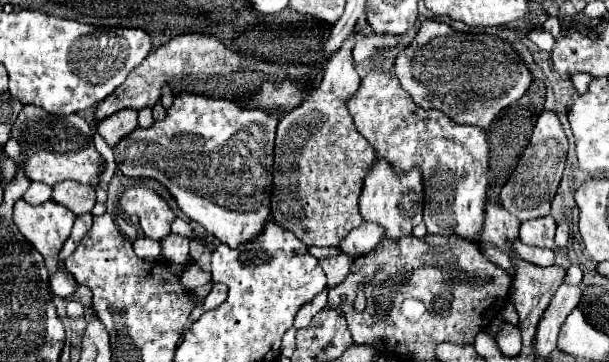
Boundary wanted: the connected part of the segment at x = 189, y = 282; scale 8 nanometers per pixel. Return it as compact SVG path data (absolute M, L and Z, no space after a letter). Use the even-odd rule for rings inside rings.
M189 262L187 268L185 268L183 274L181 274L181 280L183 280L185 288L191 288L191 290L193 290L193 288L199 288L199 286L207 284L207 282L211 280L211 274L209 274L209 272L203 272L197 264Z

